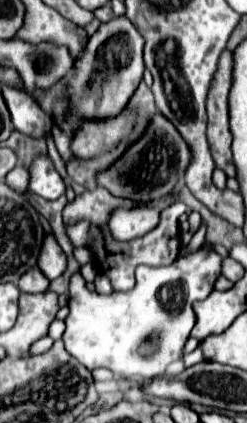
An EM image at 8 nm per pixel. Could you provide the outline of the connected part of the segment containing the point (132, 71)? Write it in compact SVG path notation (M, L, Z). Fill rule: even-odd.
M126 16L114 18L102 24L98 32L88 40L66 84L66 108L68 110L52 118L54 122L52 136L54 136L56 148L64 162L74 160L74 154L70 152L70 144L86 122L114 118L126 108L130 96L134 94L134 90L138 88L142 80L142 72L144 72L142 46L144 46L144 38L138 34L138 30L132 26L132 22Z

